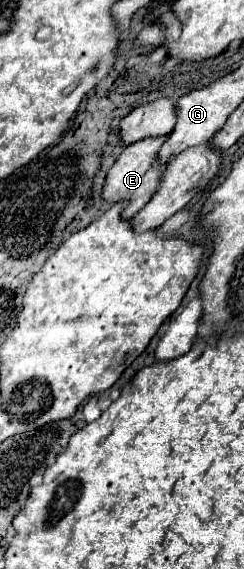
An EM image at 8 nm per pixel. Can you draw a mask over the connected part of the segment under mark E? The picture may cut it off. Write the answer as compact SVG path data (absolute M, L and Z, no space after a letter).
M159 137L159 139L145 139L139 143L129 145L113 163L113 167L107 171L105 177L105 185L101 191L101 199L105 203L119 203L119 201L127 201L125 209L121 211L123 219L131 219L145 203L147 199L151 199L151 195L155 193L155 187L159 185L161 173L163 169L159 167L157 159L155 159L155 151L159 151L159 147L163 145L163 139L167 137Z

